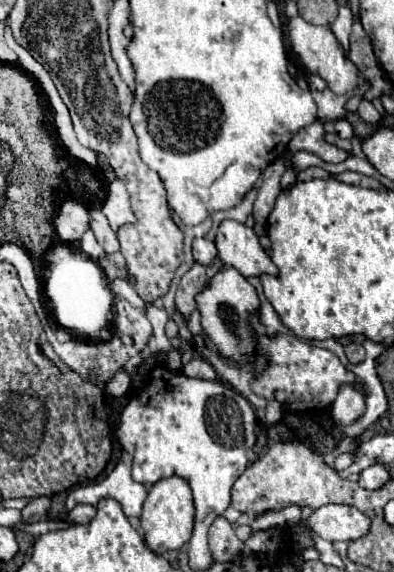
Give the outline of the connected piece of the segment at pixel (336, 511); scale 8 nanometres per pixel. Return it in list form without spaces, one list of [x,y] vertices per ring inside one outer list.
[[[323,505],[305,521],[315,535],[327,541],[353,541],[369,531],[367,515],[349,505]]]

